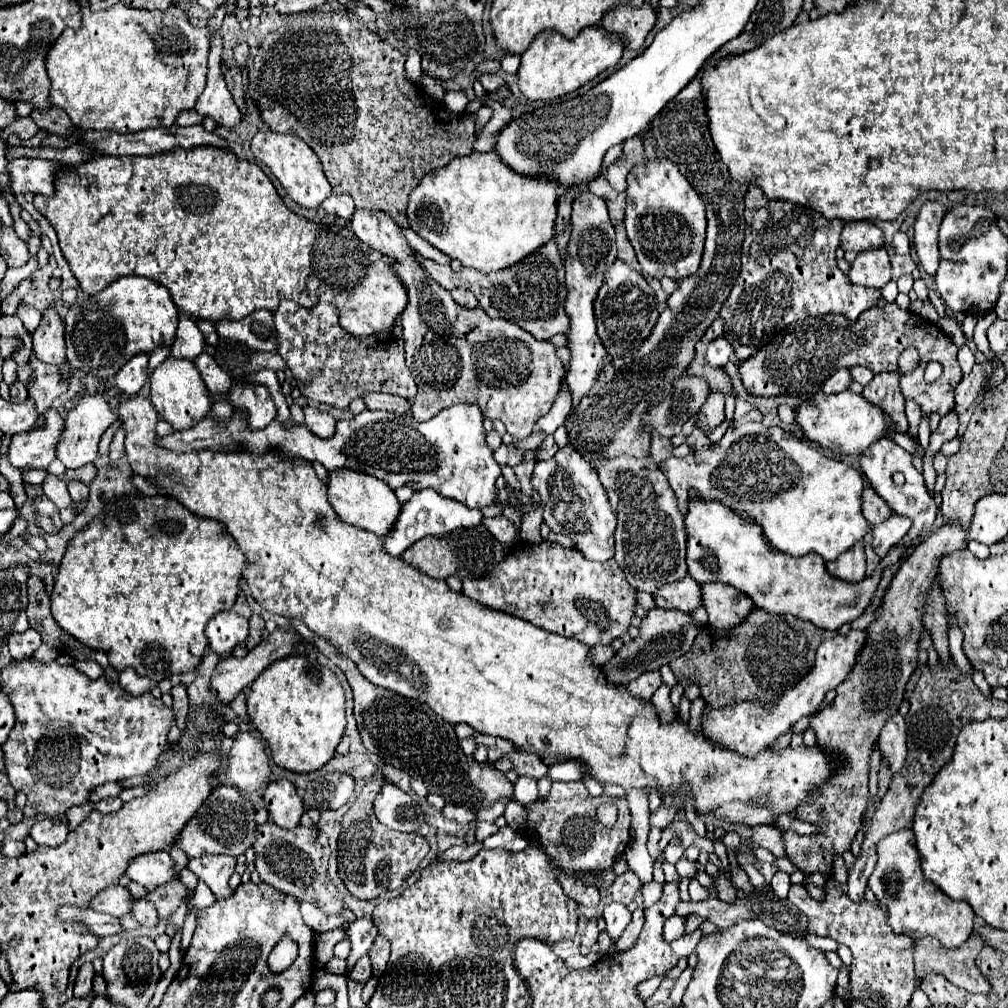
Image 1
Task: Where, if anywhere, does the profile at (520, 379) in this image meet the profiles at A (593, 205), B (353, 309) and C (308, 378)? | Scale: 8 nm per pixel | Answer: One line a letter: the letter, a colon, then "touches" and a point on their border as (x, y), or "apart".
A: touches (565, 375)
B: touches (390, 264)
C: touches (406, 362)

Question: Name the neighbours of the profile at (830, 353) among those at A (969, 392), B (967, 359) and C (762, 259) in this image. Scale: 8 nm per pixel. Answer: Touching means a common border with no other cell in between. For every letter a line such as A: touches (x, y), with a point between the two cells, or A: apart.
A: touches (954, 392)
B: touches (958, 362)
C: touches (807, 317)

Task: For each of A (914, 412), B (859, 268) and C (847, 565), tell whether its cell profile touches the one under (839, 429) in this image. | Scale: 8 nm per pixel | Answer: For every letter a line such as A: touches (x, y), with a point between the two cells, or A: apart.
A: apart
B: apart
C: apart

